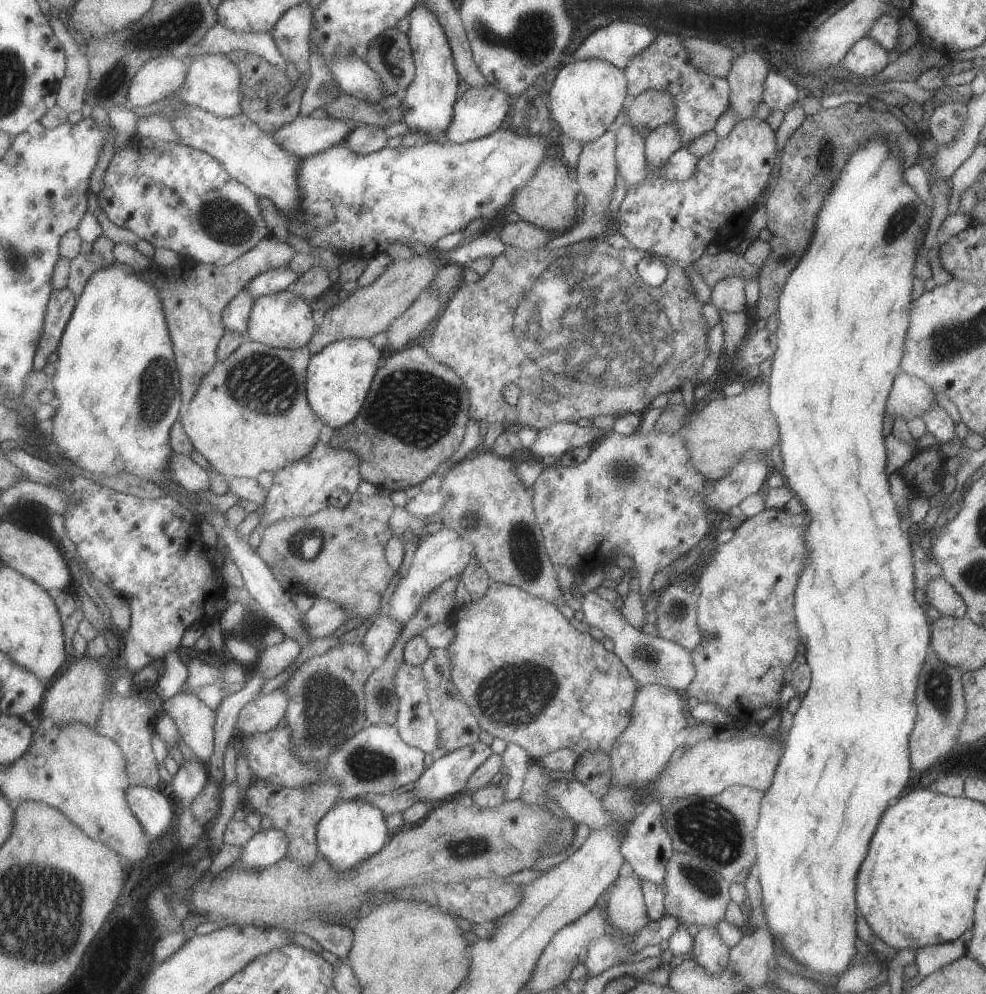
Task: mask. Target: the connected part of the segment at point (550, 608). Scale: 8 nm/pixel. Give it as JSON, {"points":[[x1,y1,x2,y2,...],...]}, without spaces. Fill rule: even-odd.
{"points":[[493,581,487,596,482,601,471,602,470,604,457,607,454,615,457,618,456,636,455,640,448,647,450,657,452,658,452,665,454,666,453,680,467,699,483,730,493,737,521,746,529,754,532,762,540,761,540,758,561,749,574,750,579,756,589,751,610,753,619,736,630,726,632,707,634,706,639,687,636,680,631,676,630,671,626,669,622,660,614,652,605,650,603,643,593,639,588,632,577,630,554,602,536,597,518,586,507,583]]}

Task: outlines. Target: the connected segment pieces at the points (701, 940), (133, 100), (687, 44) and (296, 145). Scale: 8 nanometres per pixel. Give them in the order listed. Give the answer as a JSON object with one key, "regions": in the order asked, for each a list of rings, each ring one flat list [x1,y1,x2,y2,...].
{"regions":[[[714,926,701,927,693,938,692,958,707,974,719,974,729,962,730,948,720,941]],[[165,55,149,61,133,79,127,108,147,106,174,95,187,75,188,63,181,57]],[[685,37,680,42,686,50,688,61,702,73,726,78,735,53,717,42,696,37]],[[301,114,297,120,276,130,273,136,287,152,305,159,347,140,350,132,343,121,333,116,318,119]]]}

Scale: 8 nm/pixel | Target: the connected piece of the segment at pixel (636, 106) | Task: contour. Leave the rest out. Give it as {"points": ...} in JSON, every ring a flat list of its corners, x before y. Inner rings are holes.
{"points":[[647,89,632,97,622,111,644,138,650,130,673,122,676,110,673,97,666,90]]}

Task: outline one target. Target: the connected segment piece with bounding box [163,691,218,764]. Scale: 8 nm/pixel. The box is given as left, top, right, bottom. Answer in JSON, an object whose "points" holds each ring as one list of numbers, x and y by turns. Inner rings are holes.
{"points":[[179,691,163,702,163,710,177,723,185,744,207,764,215,752,218,711,208,707,193,691]]}

